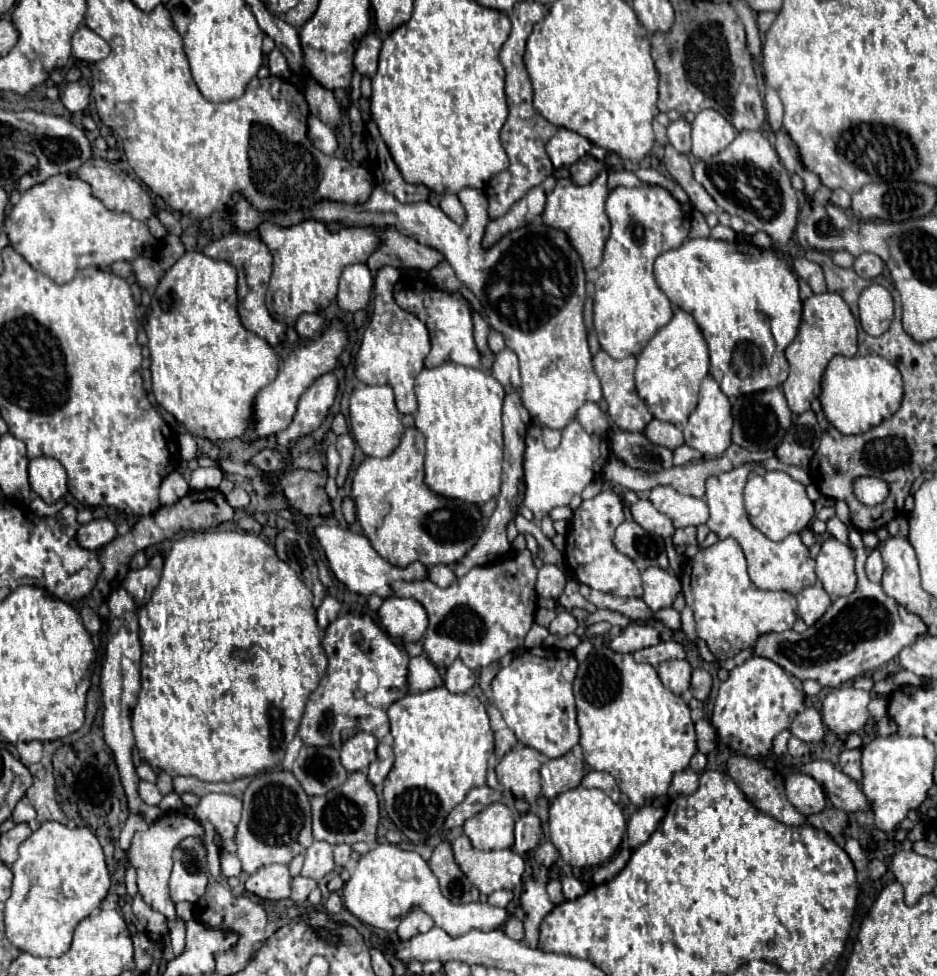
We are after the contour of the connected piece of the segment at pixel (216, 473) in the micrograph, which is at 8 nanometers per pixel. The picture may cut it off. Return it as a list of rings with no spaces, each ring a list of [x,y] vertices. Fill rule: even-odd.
[[[198,467],[196,471],[192,471],[190,487],[196,491],[218,489],[222,479],[224,479],[224,473],[220,471],[220,467]]]

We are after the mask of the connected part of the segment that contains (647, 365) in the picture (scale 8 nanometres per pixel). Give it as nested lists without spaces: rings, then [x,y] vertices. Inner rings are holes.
[[[676,309],[668,325],[664,325],[638,355],[636,391],[646,403],[654,419],[684,425],[698,401],[698,387],[708,375],[710,355],[700,327],[690,313]]]

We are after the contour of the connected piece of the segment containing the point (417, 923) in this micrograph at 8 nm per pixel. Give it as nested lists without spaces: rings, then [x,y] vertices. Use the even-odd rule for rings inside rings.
[[[414,909],[414,911],[410,911],[410,913],[402,919],[402,923],[398,925],[396,933],[398,933],[400,939],[410,939],[410,935],[428,931],[430,927],[434,927],[434,921],[432,921],[422,909]]]

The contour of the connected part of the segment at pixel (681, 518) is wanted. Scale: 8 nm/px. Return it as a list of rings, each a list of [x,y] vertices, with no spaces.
[[[658,485],[650,489],[648,499],[652,505],[668,515],[674,527],[688,527],[688,525],[702,525],[708,521],[708,505],[704,499],[696,499],[690,495],[680,495],[672,487]]]

